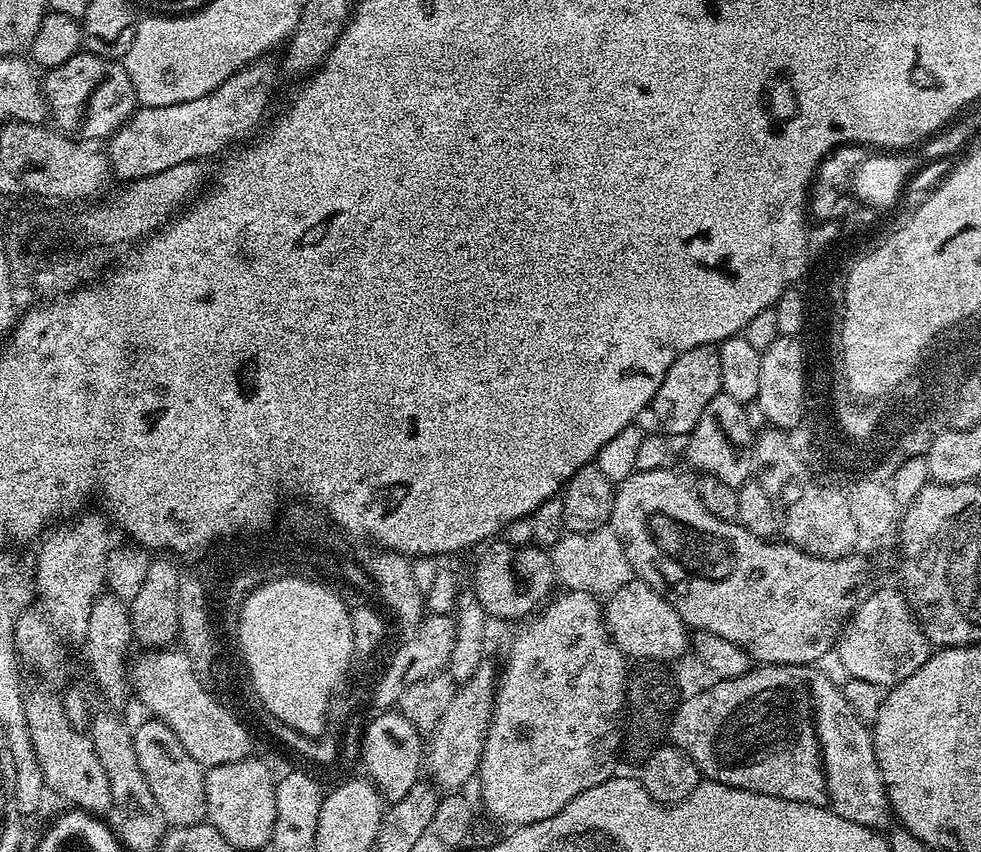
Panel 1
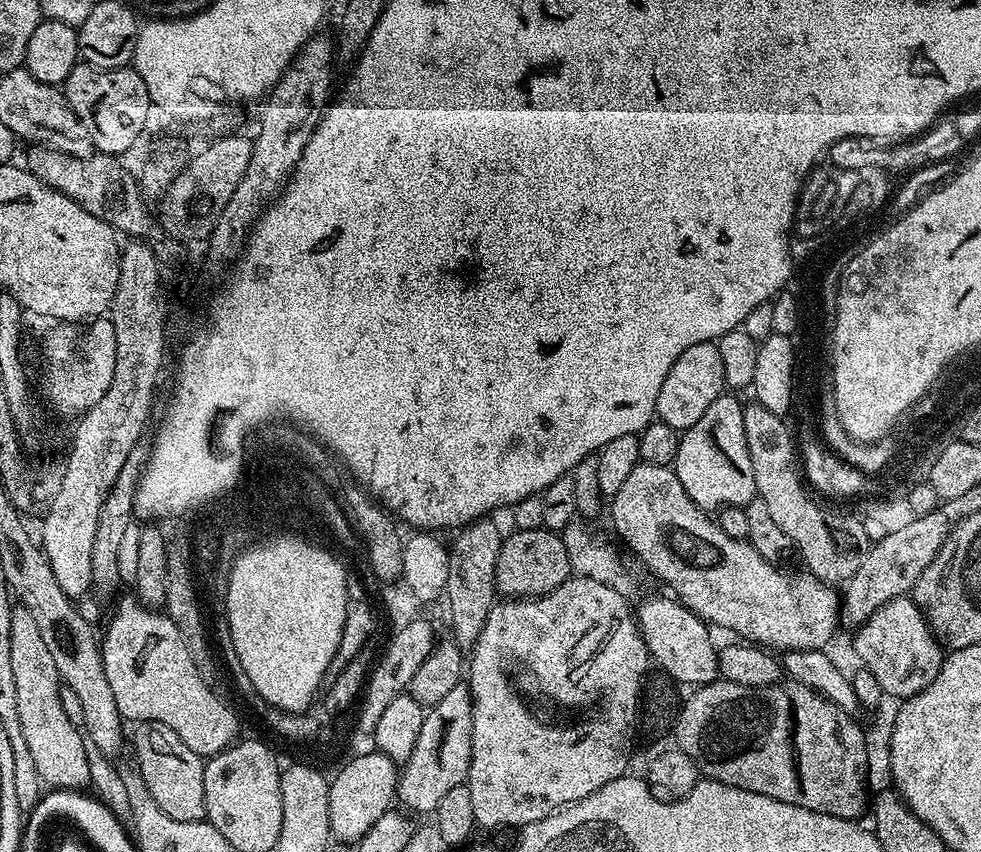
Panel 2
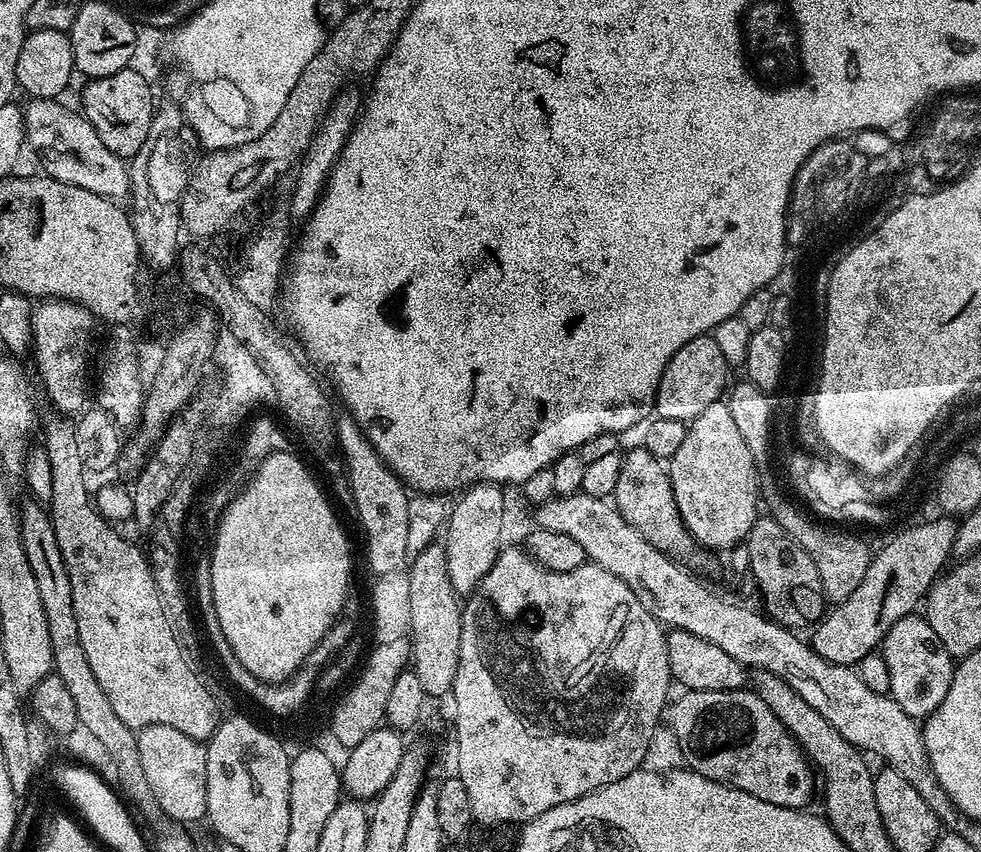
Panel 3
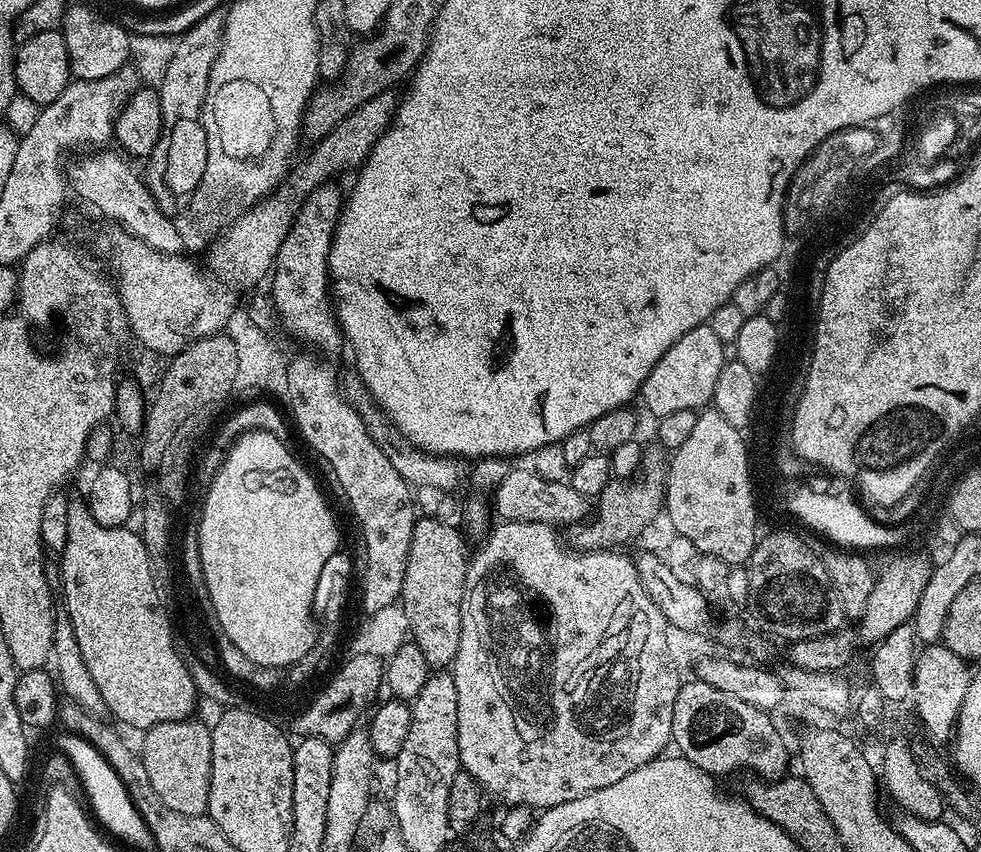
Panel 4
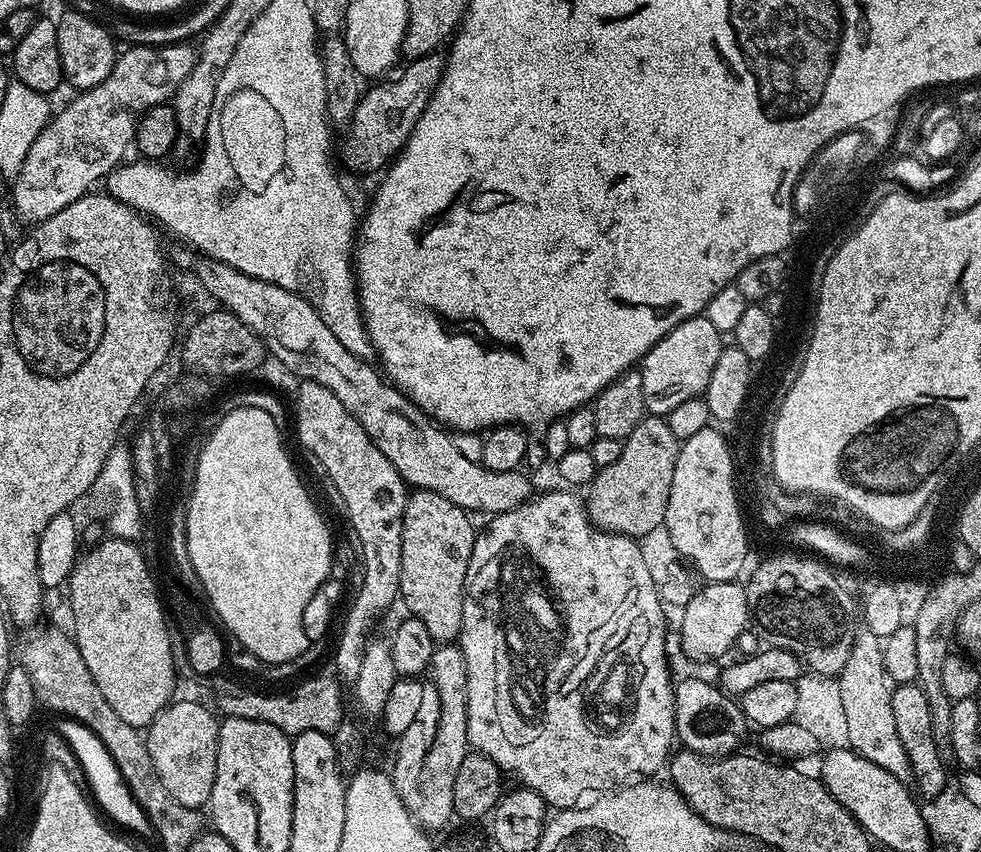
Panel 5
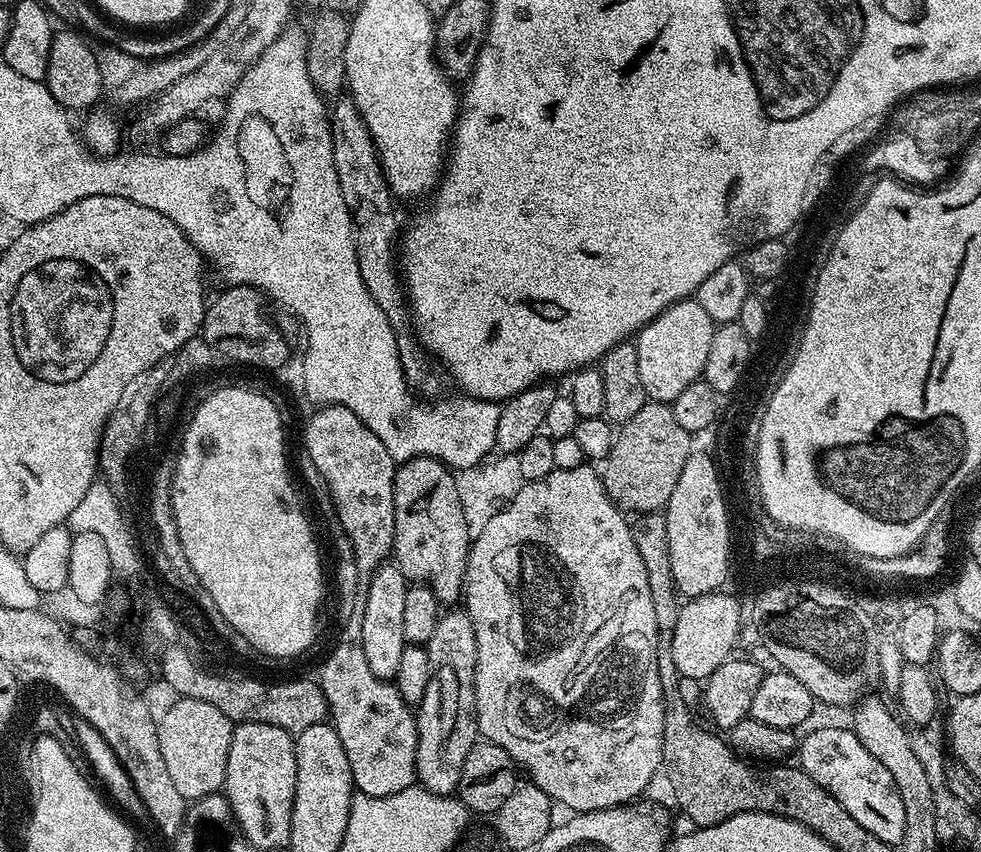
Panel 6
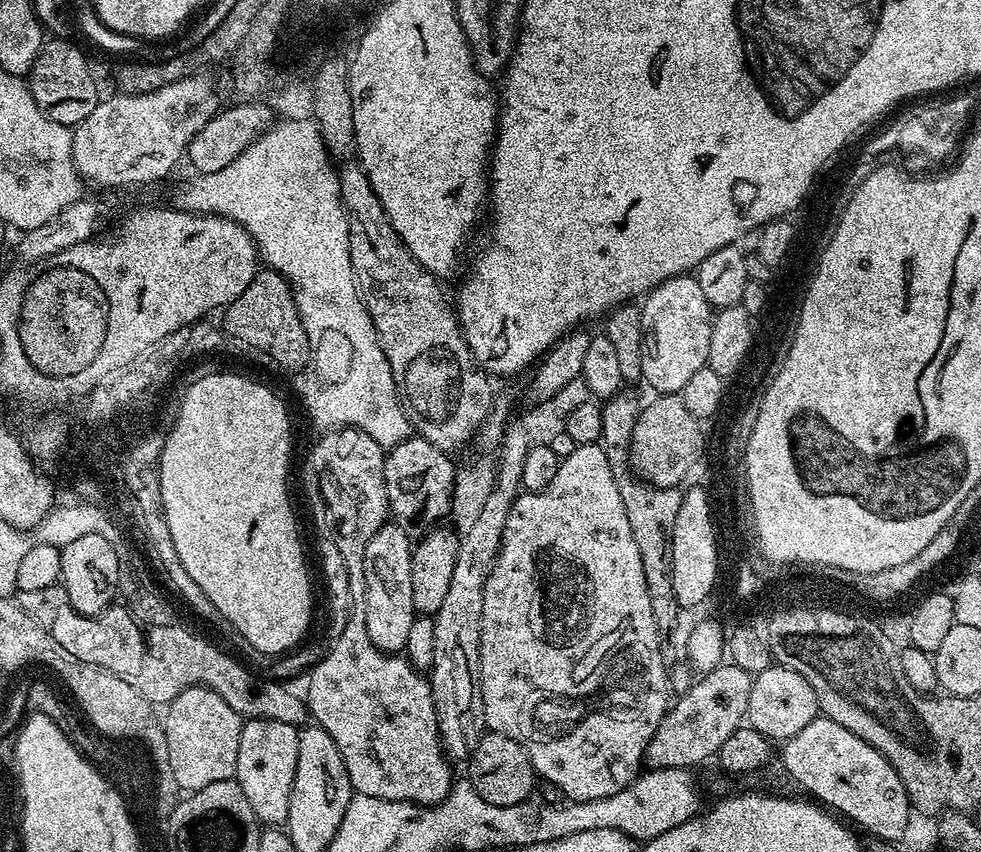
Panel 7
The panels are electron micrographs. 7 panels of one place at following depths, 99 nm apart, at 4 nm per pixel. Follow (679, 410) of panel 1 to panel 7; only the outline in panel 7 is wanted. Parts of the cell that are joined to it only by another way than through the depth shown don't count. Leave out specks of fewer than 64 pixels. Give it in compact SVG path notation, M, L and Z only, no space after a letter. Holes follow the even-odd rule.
M695 275L672 276L643 297L640 317L643 383L648 383L656 394L679 394L687 380L707 365L714 317L712 305L706 302L706 294L702 294Z

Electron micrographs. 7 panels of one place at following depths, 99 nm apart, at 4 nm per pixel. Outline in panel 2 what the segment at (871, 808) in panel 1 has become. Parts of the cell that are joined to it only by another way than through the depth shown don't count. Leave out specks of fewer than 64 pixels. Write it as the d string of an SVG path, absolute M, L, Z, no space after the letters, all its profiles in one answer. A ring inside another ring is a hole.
M793 683L790 688L790 695L792 697L792 747L796 749L796 769L798 770L798 778L800 779L800 799L799 803L804 807L821 812L822 814L830 814L834 818L842 818L843 820L851 820L853 822L859 821L860 815L865 815L866 809L870 804L870 792L868 796L868 744L864 741L864 732L855 724L853 713L845 712L843 708L838 707L832 700L826 696L818 695L813 688L805 684Z

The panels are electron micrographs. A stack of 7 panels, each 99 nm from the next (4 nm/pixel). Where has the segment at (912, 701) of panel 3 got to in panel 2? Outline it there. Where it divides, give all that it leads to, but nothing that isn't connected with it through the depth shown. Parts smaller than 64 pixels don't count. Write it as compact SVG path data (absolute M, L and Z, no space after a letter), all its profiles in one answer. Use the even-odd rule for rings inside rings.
M908 596L894 598L878 610L874 610L874 614L870 614L870 618L864 624L859 625L855 632L856 656L860 659L859 663L868 668L870 674L874 674L874 678L878 678L878 686L882 686L885 697L888 698L891 696L907 698L918 694L926 686L930 686L930 682L934 682L940 664L945 658L942 645L925 622L923 612Z

